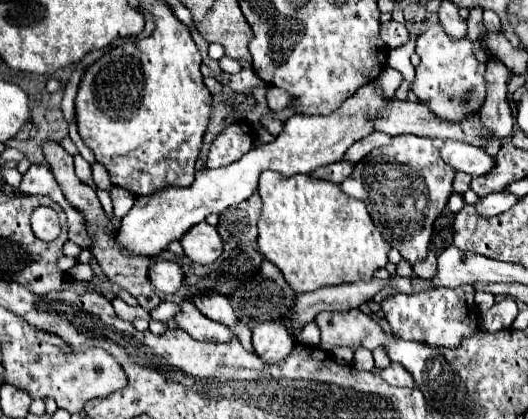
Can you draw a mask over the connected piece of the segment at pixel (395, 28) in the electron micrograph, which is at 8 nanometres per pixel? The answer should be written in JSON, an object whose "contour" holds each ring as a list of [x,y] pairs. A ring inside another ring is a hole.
{"contour":[[[389,21],[389,23],[381,25],[381,39],[385,41],[385,45],[389,49],[397,49],[397,47],[401,47],[409,39],[409,31],[407,31],[405,23]]]}

